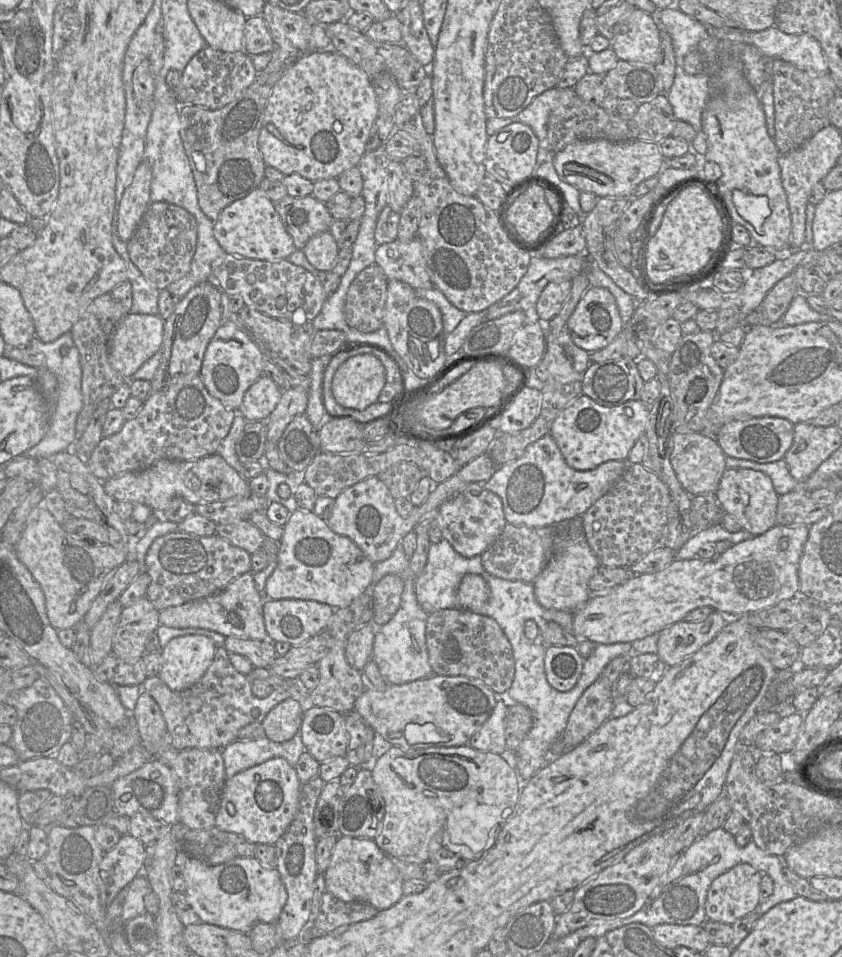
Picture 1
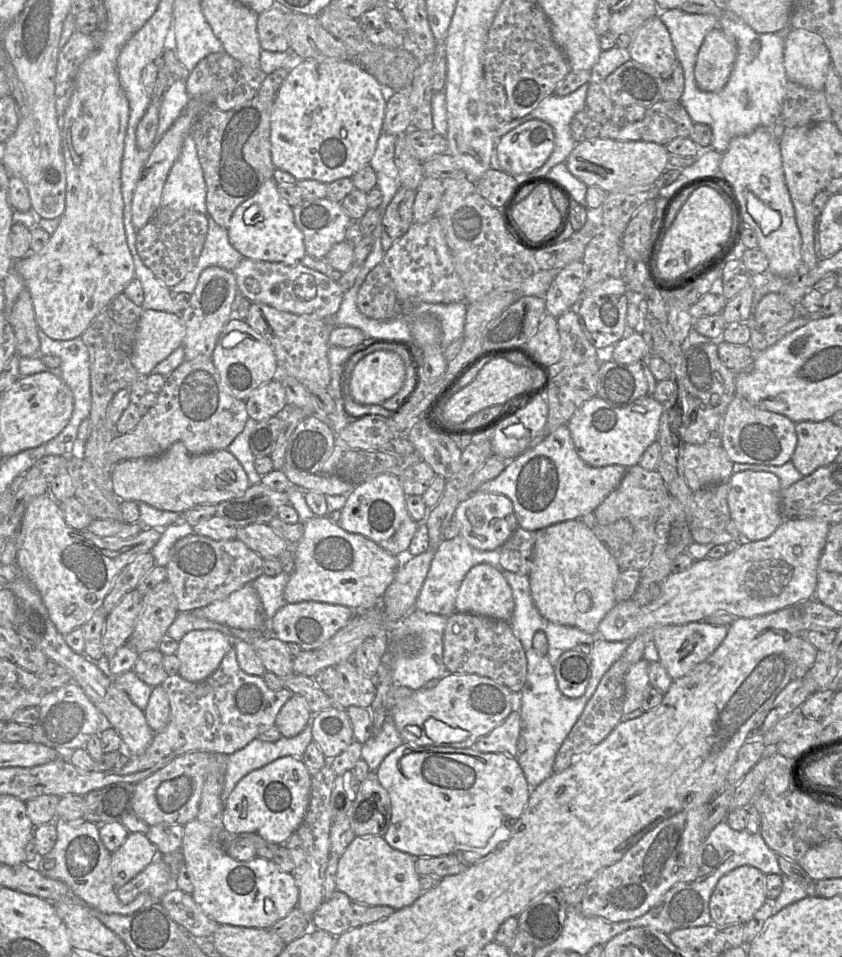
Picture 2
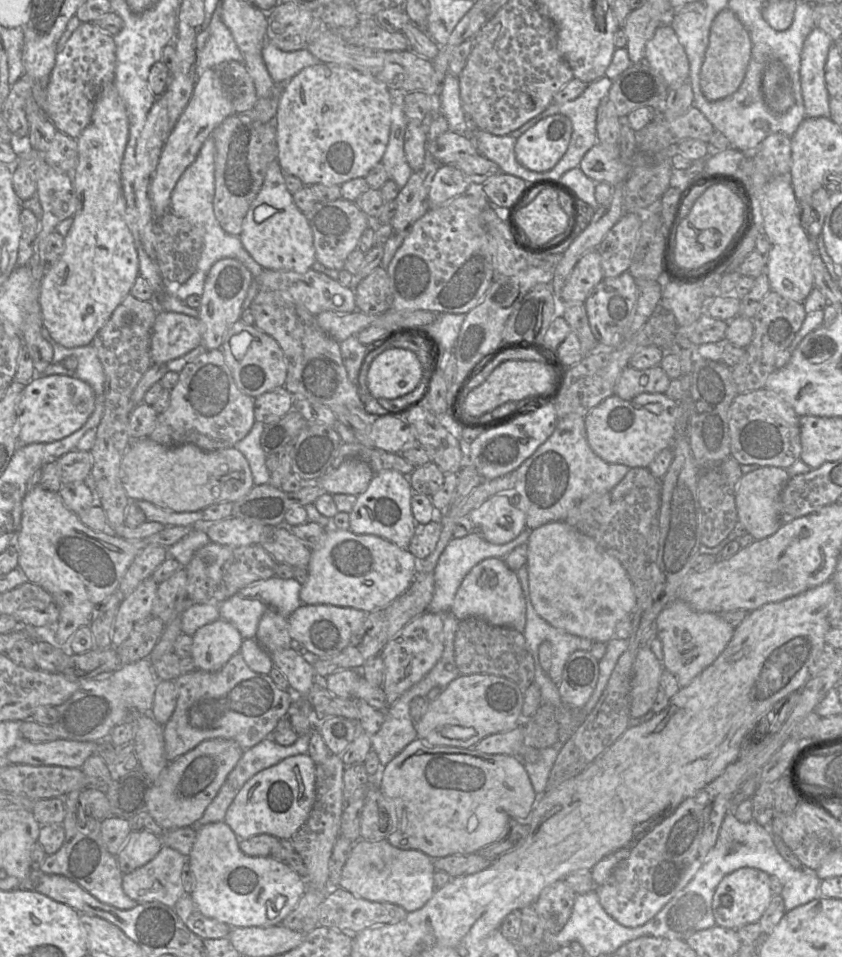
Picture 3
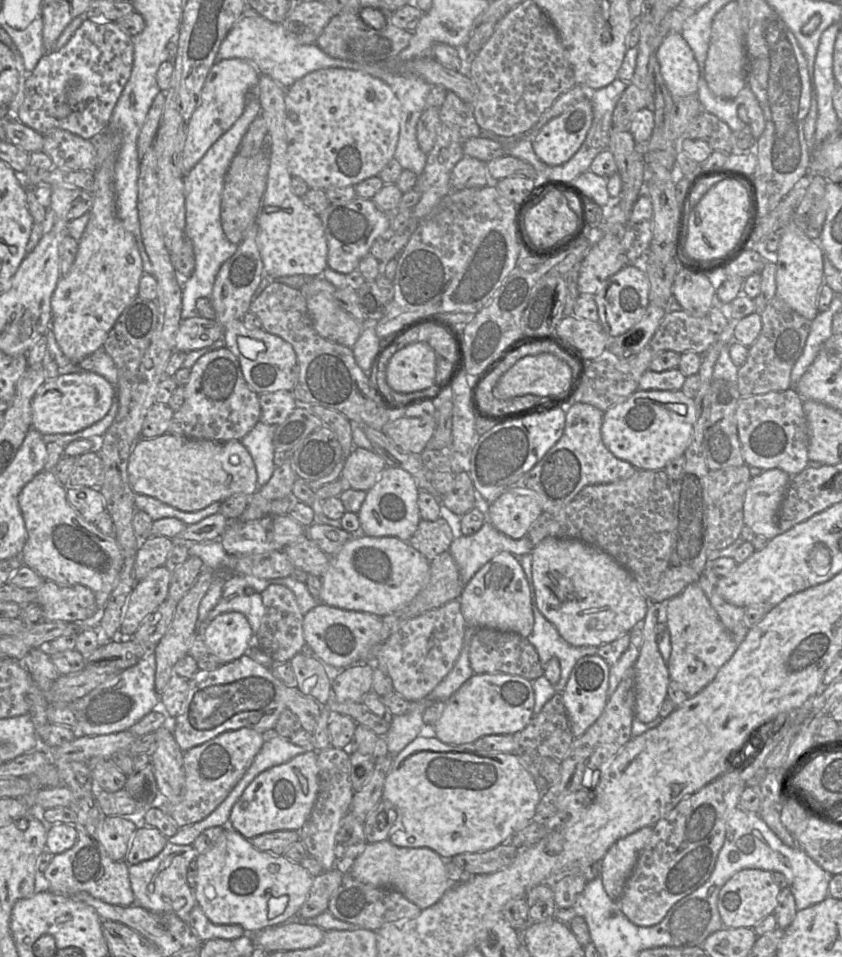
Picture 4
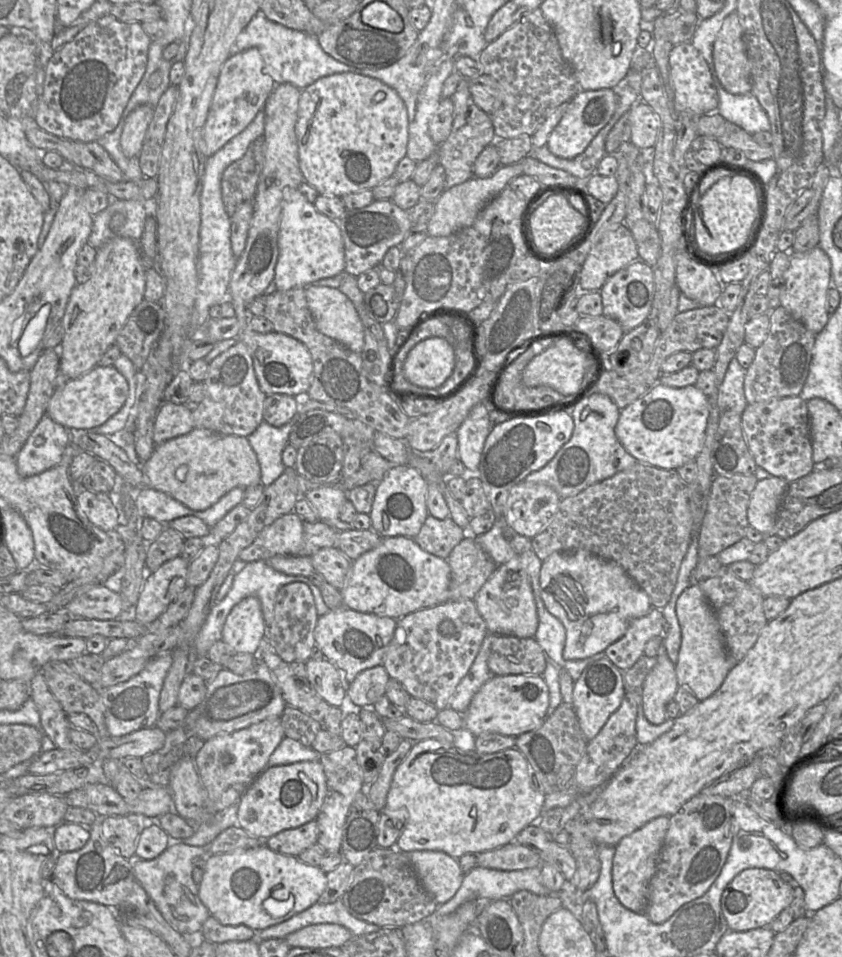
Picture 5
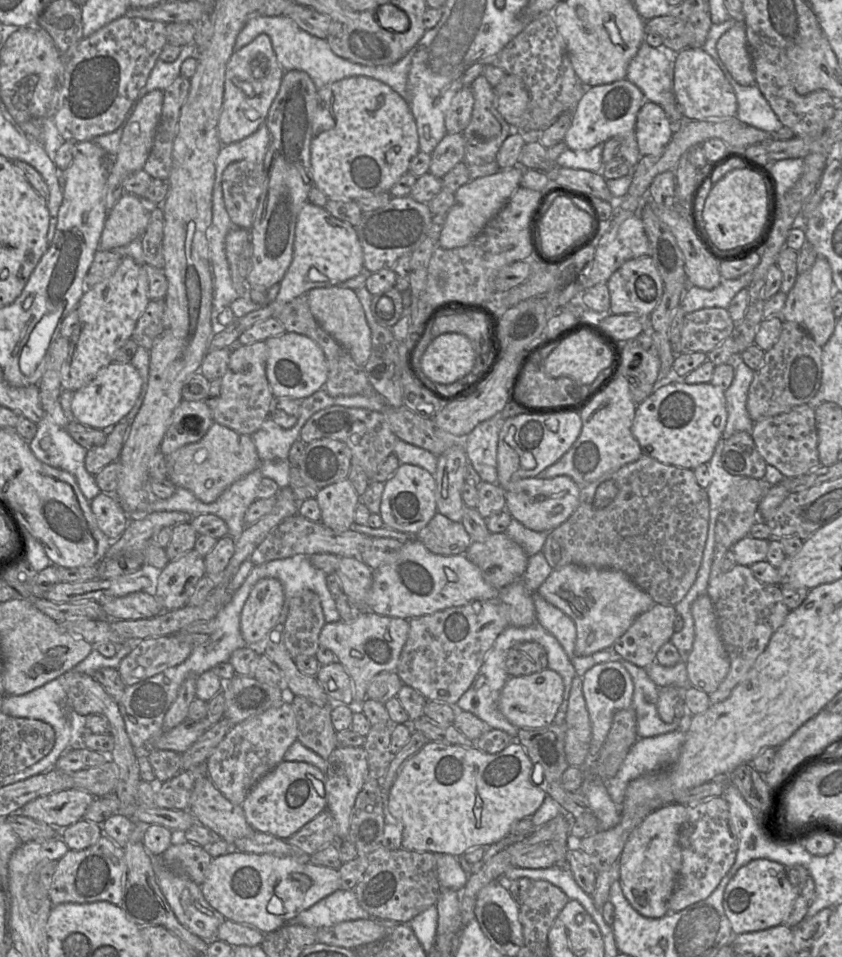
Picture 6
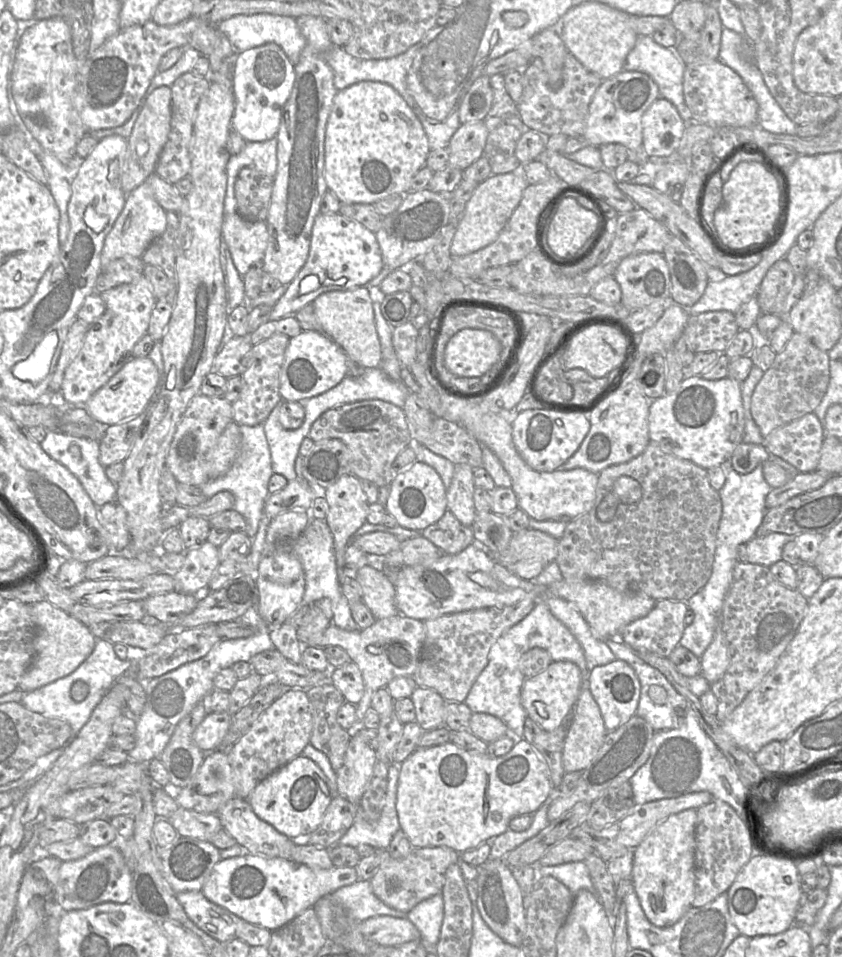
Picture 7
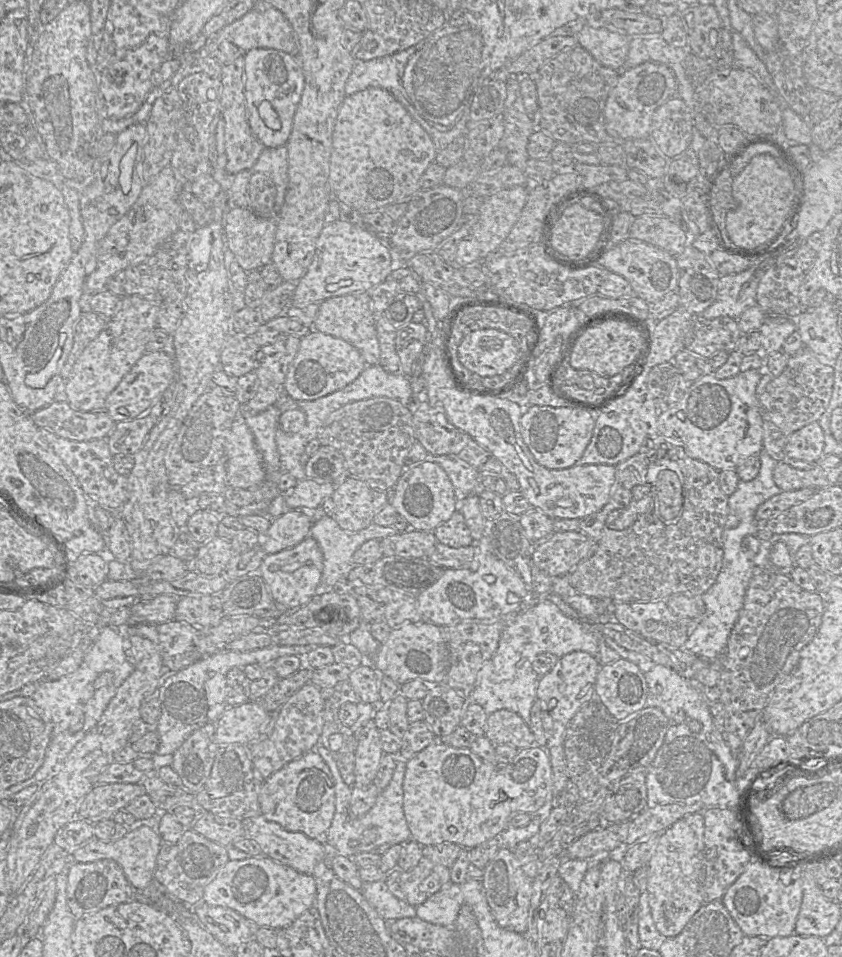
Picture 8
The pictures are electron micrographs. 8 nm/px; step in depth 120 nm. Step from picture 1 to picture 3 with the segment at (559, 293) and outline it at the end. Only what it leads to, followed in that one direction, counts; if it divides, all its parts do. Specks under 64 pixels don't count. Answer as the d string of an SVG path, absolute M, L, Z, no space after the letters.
M597 249L590 250L574 267L561 292L561 301L564 303L570 301L585 302L603 279L600 253Z

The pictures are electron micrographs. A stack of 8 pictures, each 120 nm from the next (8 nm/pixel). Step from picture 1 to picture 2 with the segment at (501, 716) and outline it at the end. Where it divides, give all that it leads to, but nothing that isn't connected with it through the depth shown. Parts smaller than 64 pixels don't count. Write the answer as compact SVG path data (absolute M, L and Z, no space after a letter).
M519 712L510 715L486 736L478 739L472 749L483 753L504 753L517 758L517 742L521 735L521 717Z

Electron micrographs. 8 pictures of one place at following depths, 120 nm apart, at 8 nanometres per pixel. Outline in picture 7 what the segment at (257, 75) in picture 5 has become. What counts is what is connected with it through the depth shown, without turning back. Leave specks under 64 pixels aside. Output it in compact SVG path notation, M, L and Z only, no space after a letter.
M272 42L237 53L231 72L234 94L231 129L247 142L261 142L276 137L282 110L295 80L294 67L295 63Z

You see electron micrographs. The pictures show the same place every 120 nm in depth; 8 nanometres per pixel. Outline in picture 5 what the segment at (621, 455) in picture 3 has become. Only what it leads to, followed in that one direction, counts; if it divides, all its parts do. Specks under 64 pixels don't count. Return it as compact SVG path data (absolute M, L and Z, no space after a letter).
M657 383L648 393L620 411L615 434L638 462L677 470L695 461L704 441L709 417L709 399L694 385L673 388Z

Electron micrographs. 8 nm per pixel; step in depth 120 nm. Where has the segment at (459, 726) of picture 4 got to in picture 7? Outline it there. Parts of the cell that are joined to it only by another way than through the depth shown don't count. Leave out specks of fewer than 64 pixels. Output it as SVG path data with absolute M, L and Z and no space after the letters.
M570 661L552 662L539 674L526 678L521 689L521 703L527 717L546 731L556 730L562 726L567 714L574 710L582 682L583 676L579 667Z

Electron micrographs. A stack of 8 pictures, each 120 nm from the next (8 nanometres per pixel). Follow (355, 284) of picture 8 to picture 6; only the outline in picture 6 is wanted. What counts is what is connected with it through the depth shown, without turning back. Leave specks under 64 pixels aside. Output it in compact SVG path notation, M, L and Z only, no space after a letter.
M308 201L298 215L292 262L279 283L276 299L259 310L237 318L237 325L245 331L258 322L274 317L275 312L294 298L307 294L313 288L337 286L357 276L363 268L363 251L354 226Z

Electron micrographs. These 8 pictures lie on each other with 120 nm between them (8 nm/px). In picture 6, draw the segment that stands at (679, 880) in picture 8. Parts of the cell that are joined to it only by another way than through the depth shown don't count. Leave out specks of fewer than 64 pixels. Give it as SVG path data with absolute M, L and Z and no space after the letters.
M671 803L648 814L629 835L619 858L619 881L631 906L647 918L669 913L668 901L682 865L679 831L686 820L687 806Z

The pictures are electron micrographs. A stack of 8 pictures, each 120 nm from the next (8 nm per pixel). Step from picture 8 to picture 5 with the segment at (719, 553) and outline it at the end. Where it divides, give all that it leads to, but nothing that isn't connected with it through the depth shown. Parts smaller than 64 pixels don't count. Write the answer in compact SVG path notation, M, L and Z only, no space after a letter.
M637 462L627 470L595 483L577 495L561 500L550 524L531 538L532 550L541 561L554 552L586 550L619 564L648 594L652 608L662 609L671 599L683 559L693 539L693 519L688 484L674 469L662 469Z

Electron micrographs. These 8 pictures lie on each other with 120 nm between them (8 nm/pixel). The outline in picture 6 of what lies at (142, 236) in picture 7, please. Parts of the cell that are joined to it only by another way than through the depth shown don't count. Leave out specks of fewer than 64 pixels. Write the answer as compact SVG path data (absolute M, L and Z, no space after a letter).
M124 193L107 214L99 249L111 251L141 238L149 218L148 205L140 197Z

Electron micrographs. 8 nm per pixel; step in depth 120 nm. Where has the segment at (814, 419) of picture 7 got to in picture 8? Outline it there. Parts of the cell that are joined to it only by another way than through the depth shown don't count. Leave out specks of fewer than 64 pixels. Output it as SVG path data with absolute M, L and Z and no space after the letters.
M812 422L793 432L785 445L785 454L792 459L817 463L823 456L824 432L820 424Z

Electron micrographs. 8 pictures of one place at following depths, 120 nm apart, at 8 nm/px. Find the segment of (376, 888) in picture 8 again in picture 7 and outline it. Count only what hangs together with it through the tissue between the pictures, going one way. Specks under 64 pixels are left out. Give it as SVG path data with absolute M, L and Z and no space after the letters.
M369 880L343 886L334 891L331 897L344 908L349 917L358 922L377 916L407 918L406 912L391 908L377 898Z

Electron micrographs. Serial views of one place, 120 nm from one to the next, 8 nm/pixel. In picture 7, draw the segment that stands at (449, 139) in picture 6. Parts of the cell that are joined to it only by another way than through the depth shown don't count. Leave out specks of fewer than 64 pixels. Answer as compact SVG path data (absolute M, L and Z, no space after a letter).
M483 121L461 124L452 135L448 150L448 166L464 170L484 152L488 130Z

